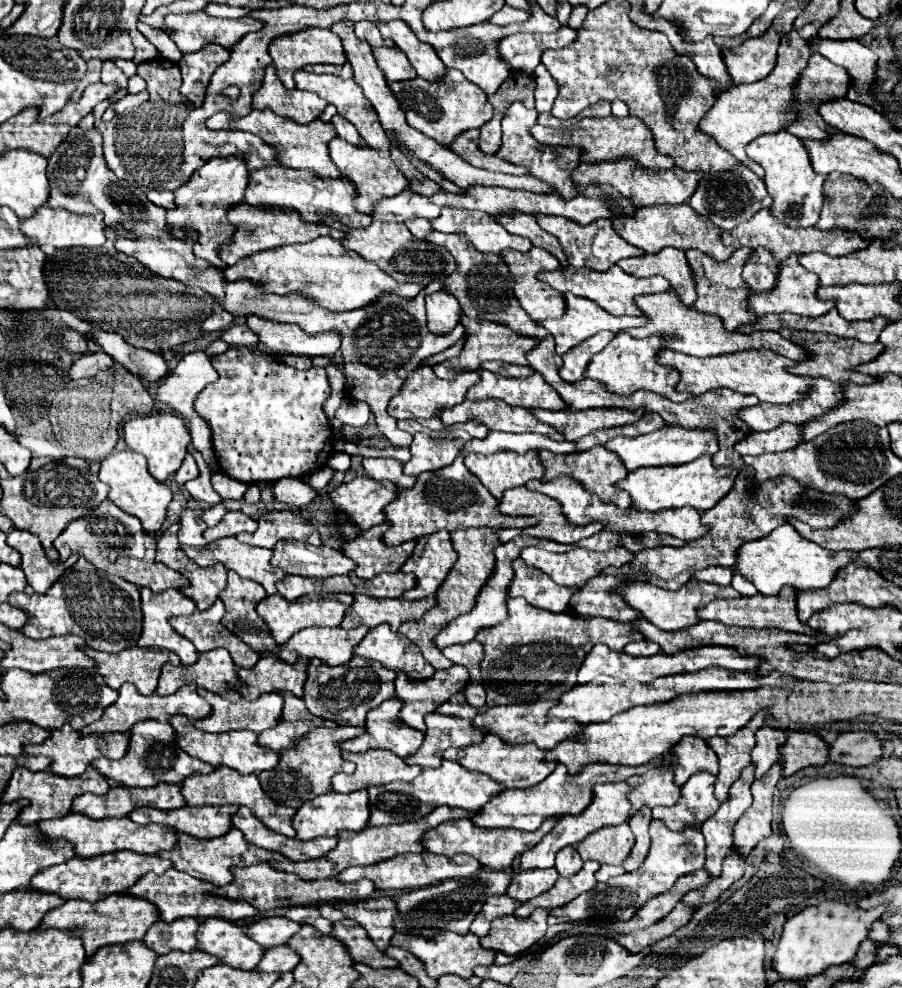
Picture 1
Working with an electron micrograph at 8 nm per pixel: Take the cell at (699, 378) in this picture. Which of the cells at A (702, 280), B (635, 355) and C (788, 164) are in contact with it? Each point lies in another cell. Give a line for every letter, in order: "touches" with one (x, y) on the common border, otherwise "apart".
A: apart
B: touches (671, 368)
C: apart

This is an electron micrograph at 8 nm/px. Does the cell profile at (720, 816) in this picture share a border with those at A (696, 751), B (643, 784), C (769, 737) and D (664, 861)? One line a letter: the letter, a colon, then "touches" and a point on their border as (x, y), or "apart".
A: apart
B: apart
C: touches (754, 769)
D: touches (705, 846)

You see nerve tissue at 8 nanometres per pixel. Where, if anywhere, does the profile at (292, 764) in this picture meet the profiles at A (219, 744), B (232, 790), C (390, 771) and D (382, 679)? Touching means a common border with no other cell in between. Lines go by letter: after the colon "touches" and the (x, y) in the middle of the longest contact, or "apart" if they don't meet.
A: touches (271, 768)
B: touches (271, 798)
C: touches (343, 771)
D: touches (351, 725)

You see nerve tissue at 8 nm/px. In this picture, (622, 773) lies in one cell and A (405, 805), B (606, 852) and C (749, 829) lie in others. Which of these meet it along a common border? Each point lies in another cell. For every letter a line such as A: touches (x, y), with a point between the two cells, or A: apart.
A: touches (489, 800)
B: apart
C: apart

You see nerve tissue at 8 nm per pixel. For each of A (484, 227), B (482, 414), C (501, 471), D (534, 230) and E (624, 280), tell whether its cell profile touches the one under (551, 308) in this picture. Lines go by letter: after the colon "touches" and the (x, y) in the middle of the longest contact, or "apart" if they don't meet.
A: touches (515, 250)
B: apart
C: apart
D: touches (548, 252)
E: touches (546, 282)

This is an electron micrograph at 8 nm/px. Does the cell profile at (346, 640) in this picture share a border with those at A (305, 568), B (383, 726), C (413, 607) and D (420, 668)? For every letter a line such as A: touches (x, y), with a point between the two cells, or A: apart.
A: apart
B: apart
C: touches (354, 627)
D: touches (359, 642)

